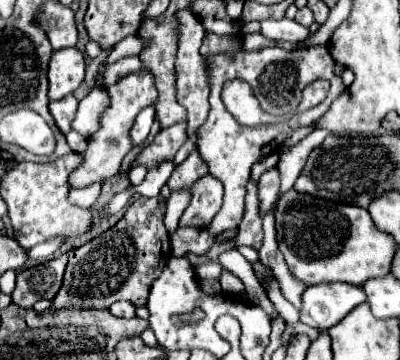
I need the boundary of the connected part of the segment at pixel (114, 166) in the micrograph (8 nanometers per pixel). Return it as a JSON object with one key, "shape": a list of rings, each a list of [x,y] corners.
{"shape":[[[143,71],[143,73],[129,73],[125,77],[121,77],[117,83],[107,87],[109,93],[109,107],[103,111],[101,119],[99,119],[99,129],[87,139],[87,147],[81,155],[81,165],[69,175],[69,185],[71,187],[89,187],[93,183],[103,183],[111,177],[115,177],[119,173],[119,163],[123,161],[123,155],[127,155],[127,151],[131,151],[131,127],[133,121],[137,117],[137,113],[155,103],[155,83],[151,79],[151,73]]]}

